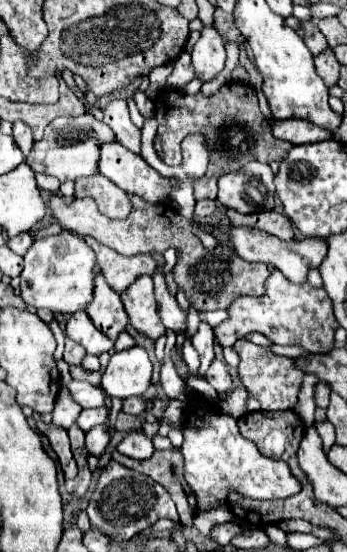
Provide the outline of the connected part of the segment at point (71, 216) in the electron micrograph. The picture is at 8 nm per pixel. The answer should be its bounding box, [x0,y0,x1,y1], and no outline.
[51,195,273,311]

